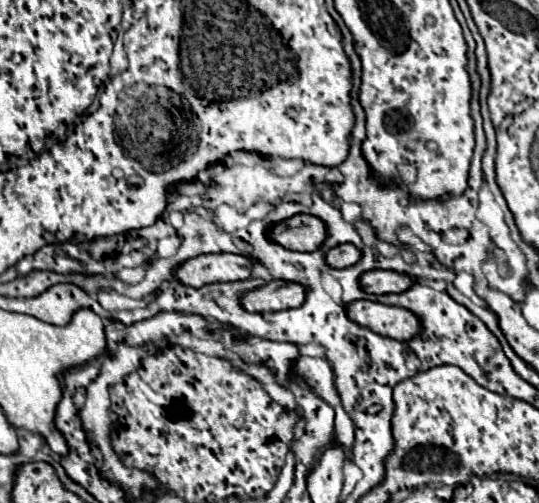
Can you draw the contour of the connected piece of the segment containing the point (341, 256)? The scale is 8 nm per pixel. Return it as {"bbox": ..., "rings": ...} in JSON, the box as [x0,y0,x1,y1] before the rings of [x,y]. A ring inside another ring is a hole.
{"bbox":[324,243,360,269],"rings":[[[346,243],[346,245],[338,245],[338,247],[330,249],[324,257],[332,269],[344,269],[344,267],[354,265],[360,259],[360,251],[354,245]]]}

